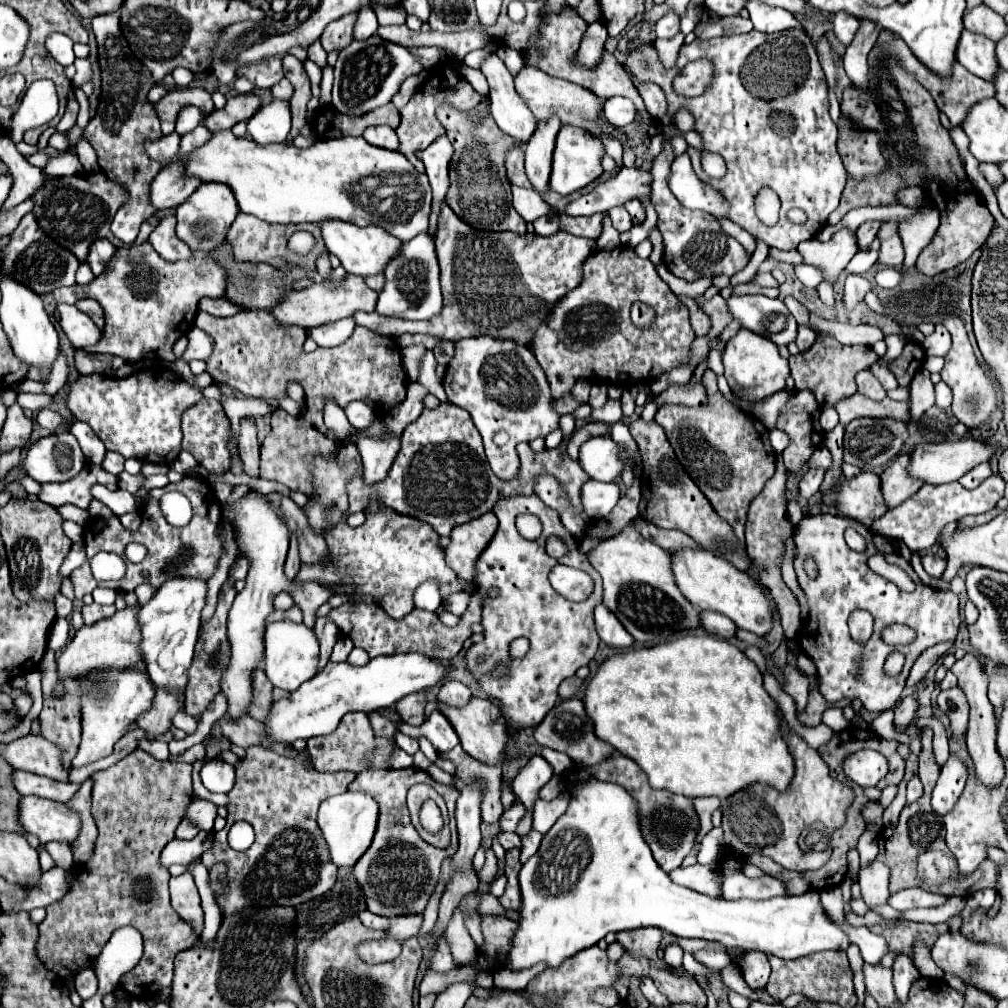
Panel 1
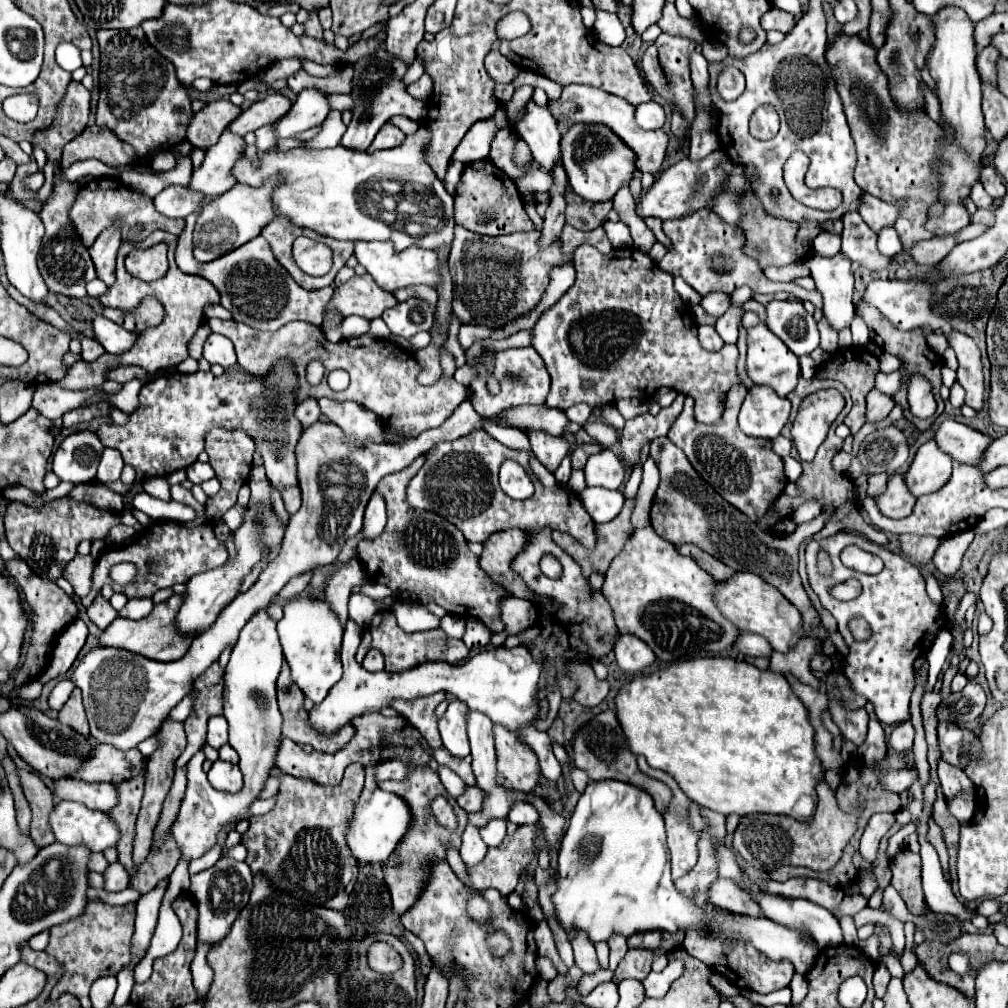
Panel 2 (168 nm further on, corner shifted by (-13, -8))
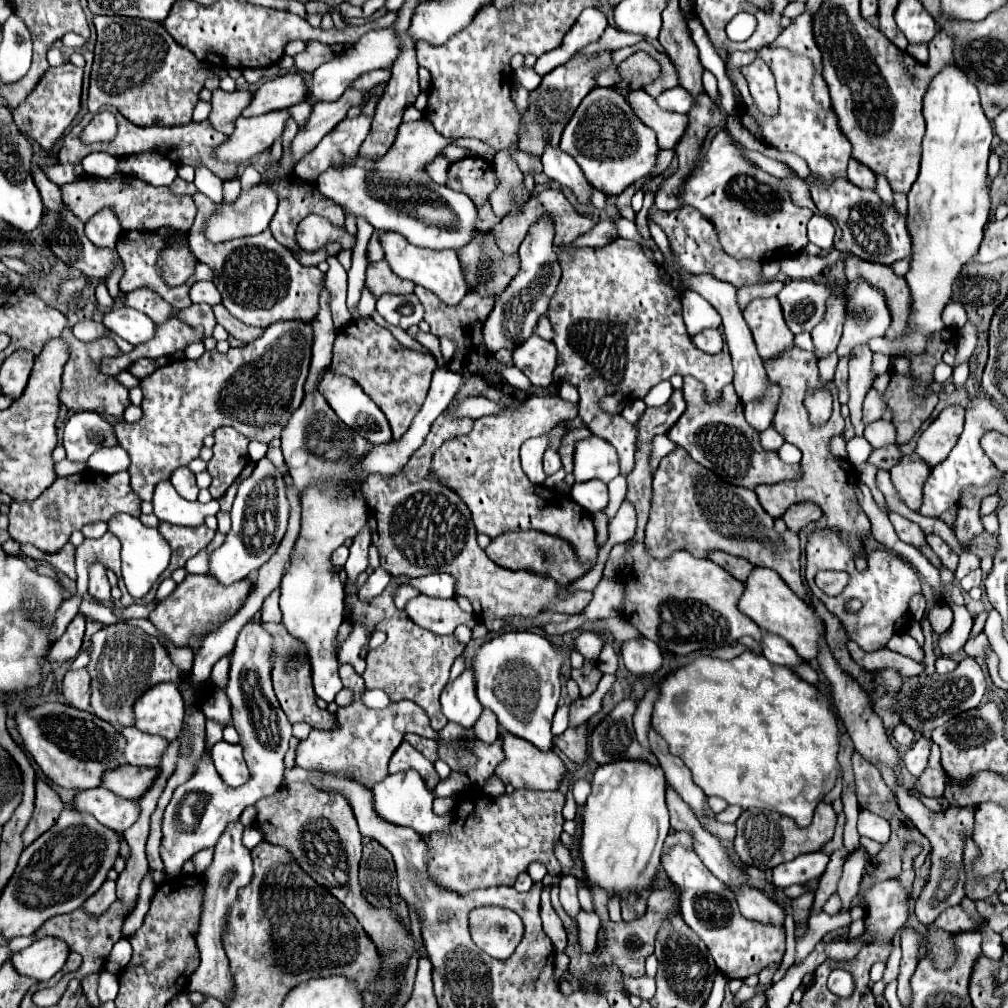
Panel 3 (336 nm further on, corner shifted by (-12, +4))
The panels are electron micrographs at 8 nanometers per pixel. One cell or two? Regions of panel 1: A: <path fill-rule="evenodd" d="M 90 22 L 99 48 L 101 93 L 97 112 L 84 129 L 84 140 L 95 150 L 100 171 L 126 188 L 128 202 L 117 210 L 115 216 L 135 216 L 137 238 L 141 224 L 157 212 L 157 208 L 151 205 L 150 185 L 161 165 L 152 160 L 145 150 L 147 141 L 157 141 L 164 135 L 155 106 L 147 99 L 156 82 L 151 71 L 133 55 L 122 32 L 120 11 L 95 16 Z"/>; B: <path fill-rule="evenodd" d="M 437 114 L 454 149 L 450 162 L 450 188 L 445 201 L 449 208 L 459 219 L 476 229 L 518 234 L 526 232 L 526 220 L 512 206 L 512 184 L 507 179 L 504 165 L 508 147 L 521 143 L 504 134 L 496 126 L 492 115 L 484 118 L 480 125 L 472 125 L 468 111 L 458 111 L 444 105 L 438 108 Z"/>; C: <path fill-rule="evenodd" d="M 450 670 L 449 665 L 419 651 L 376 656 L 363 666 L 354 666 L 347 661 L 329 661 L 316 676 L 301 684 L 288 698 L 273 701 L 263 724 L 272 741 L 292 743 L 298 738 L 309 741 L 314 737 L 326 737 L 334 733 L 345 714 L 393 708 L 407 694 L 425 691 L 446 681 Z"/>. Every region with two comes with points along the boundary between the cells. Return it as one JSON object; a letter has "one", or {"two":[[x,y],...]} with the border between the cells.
{"A":"one","B":"one","C":"one"}

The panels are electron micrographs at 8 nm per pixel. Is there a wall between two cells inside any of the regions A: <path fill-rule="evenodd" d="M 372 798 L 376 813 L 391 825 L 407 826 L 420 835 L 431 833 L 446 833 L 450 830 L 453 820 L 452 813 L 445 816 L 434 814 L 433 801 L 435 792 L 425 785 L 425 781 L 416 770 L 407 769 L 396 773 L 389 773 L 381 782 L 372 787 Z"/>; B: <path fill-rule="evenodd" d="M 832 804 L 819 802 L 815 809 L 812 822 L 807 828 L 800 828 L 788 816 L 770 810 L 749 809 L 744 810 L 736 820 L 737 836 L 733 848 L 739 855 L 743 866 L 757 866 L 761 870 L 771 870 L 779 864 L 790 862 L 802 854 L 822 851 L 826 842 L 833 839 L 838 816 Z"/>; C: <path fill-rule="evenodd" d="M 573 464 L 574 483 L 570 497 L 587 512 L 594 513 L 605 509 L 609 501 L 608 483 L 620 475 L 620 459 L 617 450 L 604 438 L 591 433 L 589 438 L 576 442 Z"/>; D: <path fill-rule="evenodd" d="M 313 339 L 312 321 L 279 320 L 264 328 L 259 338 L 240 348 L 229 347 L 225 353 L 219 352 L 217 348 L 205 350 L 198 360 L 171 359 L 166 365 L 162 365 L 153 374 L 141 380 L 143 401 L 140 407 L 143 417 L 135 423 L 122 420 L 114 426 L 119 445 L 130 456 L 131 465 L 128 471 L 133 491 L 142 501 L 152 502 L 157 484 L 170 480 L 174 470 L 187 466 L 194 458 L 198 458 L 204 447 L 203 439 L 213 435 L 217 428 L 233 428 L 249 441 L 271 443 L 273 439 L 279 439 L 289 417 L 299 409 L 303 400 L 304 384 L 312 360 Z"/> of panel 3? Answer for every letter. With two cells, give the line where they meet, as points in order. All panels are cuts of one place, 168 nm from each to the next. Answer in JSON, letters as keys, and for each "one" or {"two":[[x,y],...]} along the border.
{"A":"one","B":"one","C":{"two":[[574,483],[595,478],[607,483]]},"D":"one"}

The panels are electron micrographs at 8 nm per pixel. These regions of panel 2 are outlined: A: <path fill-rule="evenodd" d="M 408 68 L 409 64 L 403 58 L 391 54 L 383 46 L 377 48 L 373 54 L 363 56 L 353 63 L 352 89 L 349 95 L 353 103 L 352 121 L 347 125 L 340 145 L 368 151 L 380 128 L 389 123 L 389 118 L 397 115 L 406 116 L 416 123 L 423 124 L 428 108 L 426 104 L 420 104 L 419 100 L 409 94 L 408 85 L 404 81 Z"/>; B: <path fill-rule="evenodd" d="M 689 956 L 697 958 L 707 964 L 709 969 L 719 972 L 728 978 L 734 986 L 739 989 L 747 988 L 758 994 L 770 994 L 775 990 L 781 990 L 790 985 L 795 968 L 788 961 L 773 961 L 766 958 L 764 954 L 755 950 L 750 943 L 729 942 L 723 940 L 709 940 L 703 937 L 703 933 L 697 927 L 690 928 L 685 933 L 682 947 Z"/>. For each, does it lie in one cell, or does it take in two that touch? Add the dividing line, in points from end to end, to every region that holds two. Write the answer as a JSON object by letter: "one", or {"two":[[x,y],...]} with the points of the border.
{"A":"one","B":"one"}

